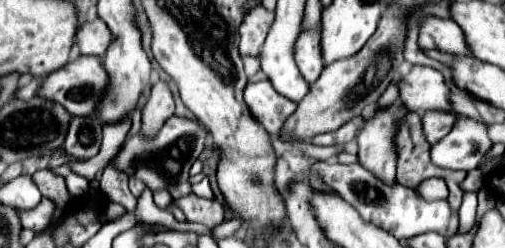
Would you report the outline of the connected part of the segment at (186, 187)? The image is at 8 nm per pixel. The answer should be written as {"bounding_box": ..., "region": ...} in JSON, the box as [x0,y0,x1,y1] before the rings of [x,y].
{"bounding_box":[108,115,208,199],"region":[[[174,115],[162,125],[162,129],[154,137],[142,135],[142,131],[126,137],[120,151],[108,161],[108,165],[112,165],[116,171],[126,173],[128,177],[136,177],[144,181],[146,187],[152,191],[166,189],[170,191],[172,199],[186,197],[186,195],[192,195],[190,167],[194,159],[202,153],[206,139],[208,139],[208,133],[200,123]]]}

